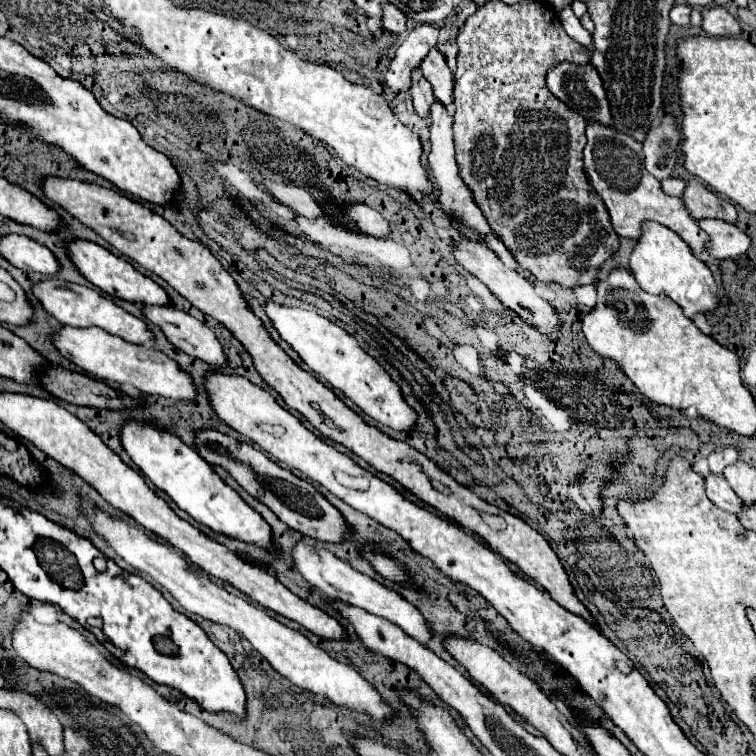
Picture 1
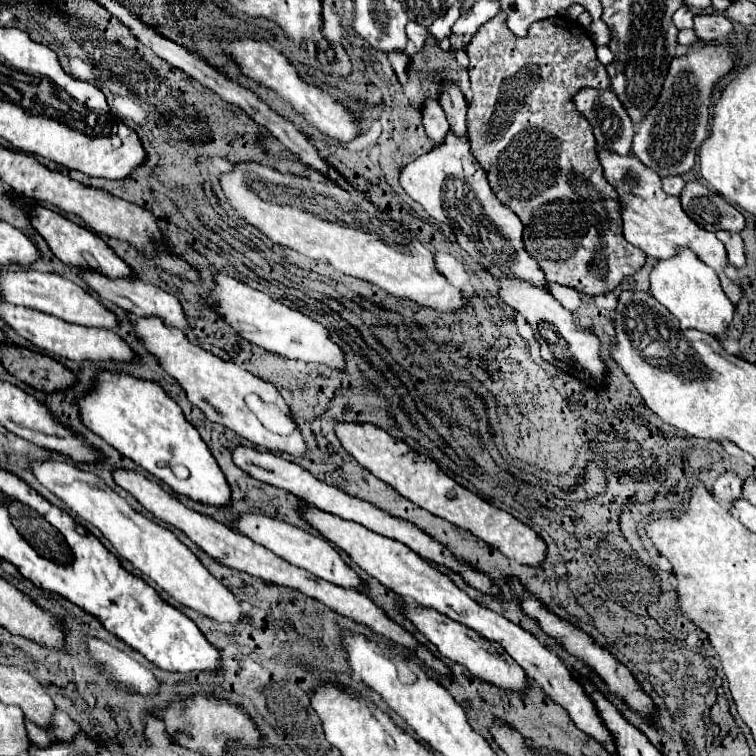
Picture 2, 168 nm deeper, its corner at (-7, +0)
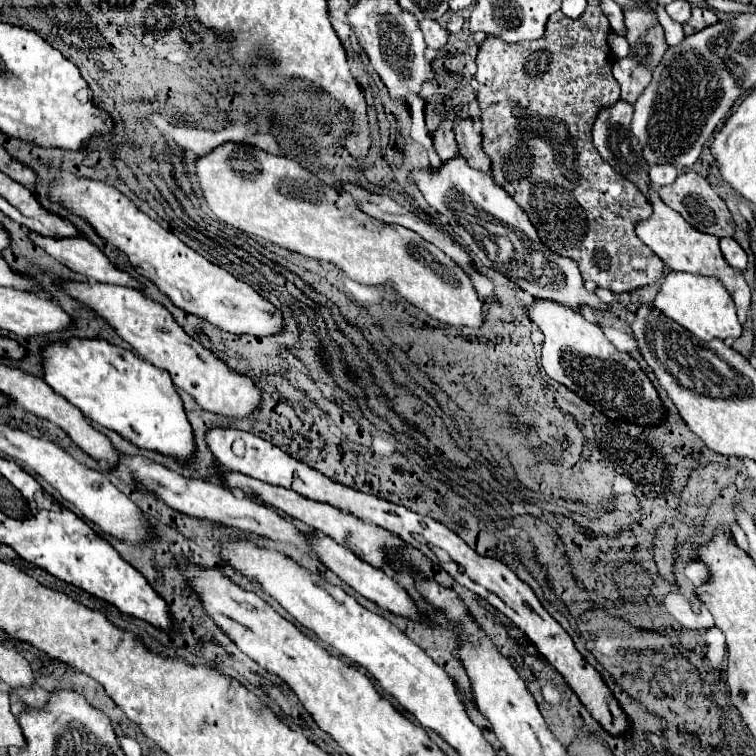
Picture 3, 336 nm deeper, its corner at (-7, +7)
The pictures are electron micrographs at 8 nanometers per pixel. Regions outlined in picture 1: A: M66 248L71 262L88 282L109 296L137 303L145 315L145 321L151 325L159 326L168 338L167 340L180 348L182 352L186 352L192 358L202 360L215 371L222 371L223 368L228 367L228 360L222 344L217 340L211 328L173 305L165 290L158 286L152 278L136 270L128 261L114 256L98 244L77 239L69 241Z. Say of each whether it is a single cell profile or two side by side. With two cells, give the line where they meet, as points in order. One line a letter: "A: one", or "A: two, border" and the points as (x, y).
A: two, border (139, 305), (155, 305), (171, 305)

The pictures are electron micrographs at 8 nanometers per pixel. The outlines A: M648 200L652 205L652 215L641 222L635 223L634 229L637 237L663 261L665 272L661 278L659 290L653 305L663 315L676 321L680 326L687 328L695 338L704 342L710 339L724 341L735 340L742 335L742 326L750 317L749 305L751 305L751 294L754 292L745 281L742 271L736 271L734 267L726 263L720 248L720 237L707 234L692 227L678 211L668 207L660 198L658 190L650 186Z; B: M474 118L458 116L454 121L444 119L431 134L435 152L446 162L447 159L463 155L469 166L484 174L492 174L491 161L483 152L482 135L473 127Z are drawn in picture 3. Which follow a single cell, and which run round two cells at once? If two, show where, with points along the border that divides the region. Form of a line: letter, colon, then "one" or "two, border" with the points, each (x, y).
A: two, border (665, 269), (700, 273), (715, 277), (730, 295), (737, 319), (742, 324)
B: two, border (452, 122), (451, 130), (460, 153)

